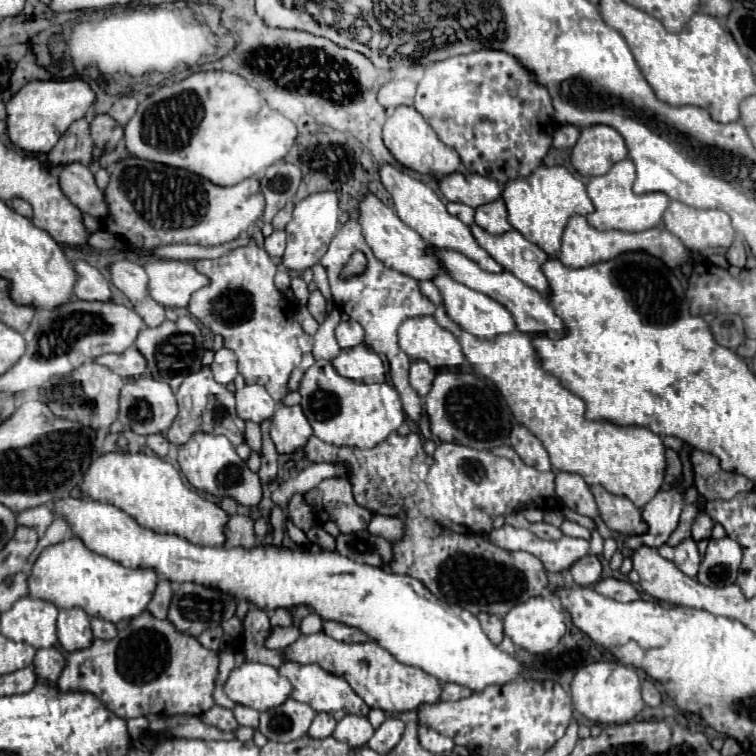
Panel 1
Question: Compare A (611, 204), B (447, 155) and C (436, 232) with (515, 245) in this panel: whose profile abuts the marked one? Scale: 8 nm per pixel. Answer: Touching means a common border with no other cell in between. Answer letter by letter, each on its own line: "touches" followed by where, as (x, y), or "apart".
A: apart
B: apart
C: touches (485, 250)

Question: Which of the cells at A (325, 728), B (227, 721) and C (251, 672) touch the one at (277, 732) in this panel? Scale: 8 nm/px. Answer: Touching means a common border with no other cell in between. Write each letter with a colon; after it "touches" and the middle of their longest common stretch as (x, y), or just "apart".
A: touches (310, 723)
B: apart
C: touches (275, 706)

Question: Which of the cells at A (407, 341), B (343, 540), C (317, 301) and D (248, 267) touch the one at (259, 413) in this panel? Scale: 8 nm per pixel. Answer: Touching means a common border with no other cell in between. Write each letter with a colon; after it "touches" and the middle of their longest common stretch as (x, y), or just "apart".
A: apart
B: apart
C: apart
D: touches (265, 389)

